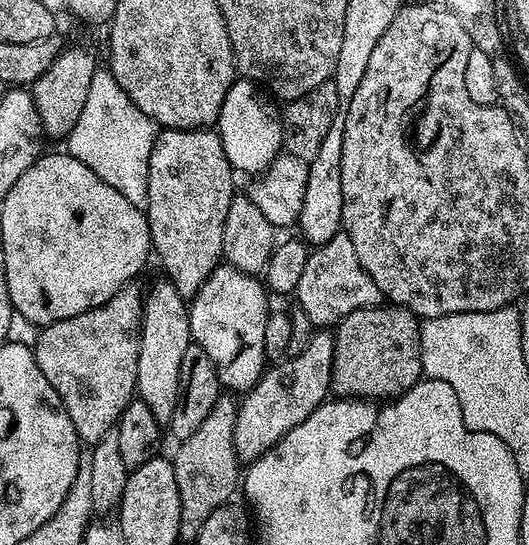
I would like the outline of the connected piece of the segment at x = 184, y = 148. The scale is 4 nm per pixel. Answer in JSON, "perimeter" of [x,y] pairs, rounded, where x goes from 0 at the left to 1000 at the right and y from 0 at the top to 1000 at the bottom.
{"perimeter":[[[312,237],[302,242],[285,273],[285,295],[278,317],[278,376],[272,389],[282,398],[282,426],[289,444],[287,459],[304,473],[310,503],[327,517],[331,530],[353,552],[363,550],[397,501],[420,481],[422,406],[429,406],[429,382],[437,378],[444,356],[440,345],[444,316],[422,281],[418,250],[403,237],[371,240],[331,240]]]}

